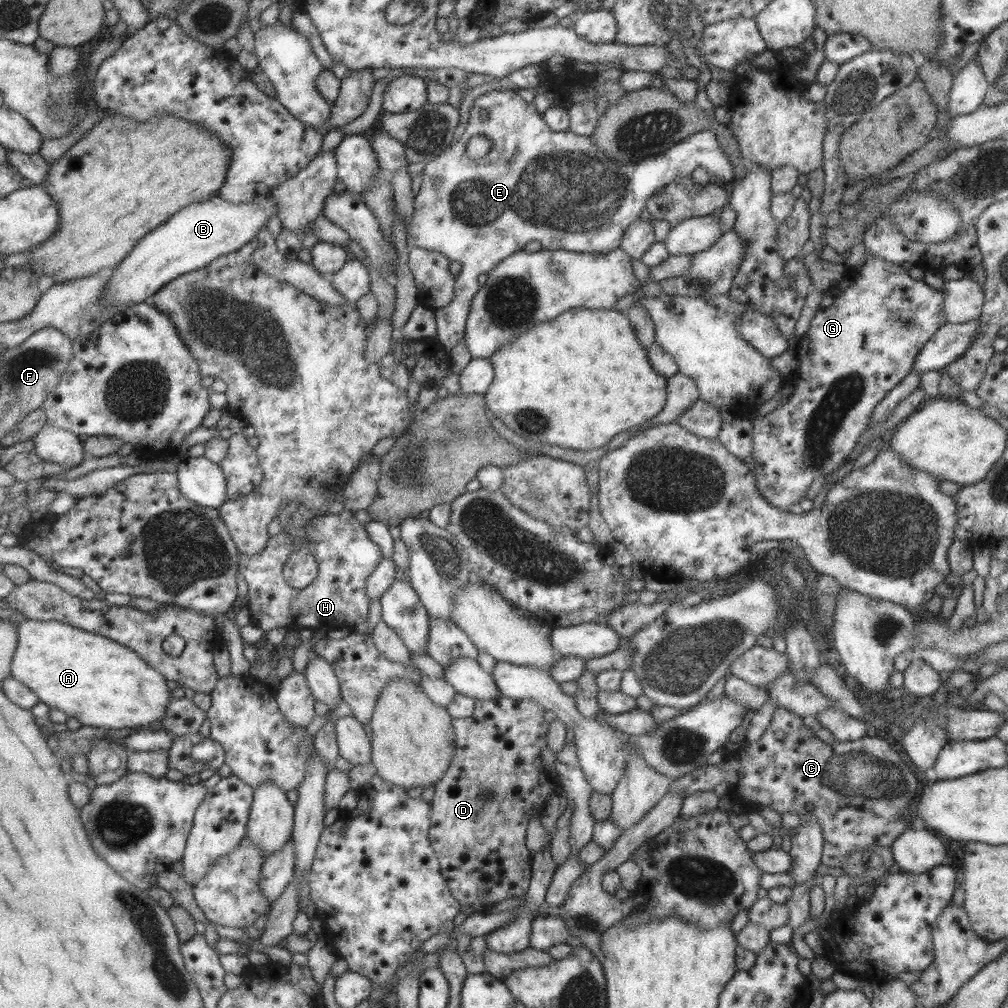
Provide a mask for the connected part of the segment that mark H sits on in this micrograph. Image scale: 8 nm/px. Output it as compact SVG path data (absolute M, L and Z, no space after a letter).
M344 509L337 515L318 515L309 525L305 525L305 538L309 554L315 558L318 566L318 574L314 581L311 581L304 589L294 589L283 579L282 568L291 556L291 551L296 549L293 541L283 534L269 538L267 546L253 556L245 556L239 553L239 570L243 580L247 584L247 608L250 615L249 624L259 628L263 633L273 628L287 627L289 629L307 628L309 630L324 629L329 634L341 633L346 626L364 622L368 615L368 596L365 596L364 584L369 574L381 562L382 555L365 531L355 519L354 513Z

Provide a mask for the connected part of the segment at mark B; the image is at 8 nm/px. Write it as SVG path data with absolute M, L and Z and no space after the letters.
M270 192L257 194L247 204L229 204L226 200L213 195L209 200L197 202L174 212L163 224L144 234L133 245L133 248L114 266L110 277L105 281L103 299L100 308L109 308L110 304L126 304L126 302L146 302L170 280L183 273L194 271L215 260L216 256L233 252L242 247L248 240L254 238L255 233L265 227L265 221L271 214L276 215L276 206Z

